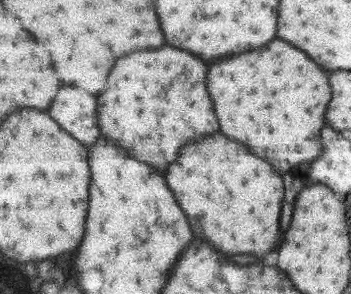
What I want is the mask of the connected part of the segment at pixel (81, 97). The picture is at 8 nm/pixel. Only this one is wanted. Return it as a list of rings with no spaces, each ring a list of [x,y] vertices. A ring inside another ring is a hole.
[[[63,87],[51,101],[47,115],[81,145],[91,147],[100,137],[95,97],[75,87]]]

